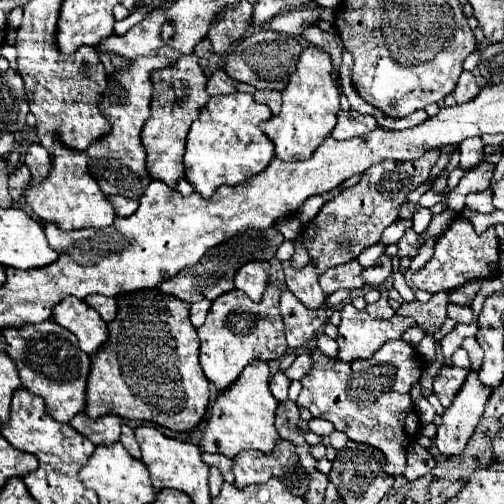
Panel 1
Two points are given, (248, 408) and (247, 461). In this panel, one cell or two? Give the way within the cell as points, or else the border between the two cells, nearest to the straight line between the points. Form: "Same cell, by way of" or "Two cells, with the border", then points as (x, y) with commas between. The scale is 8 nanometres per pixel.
Two cells, with the border (233, 459), (246, 450), (271, 454), (280, 439)

